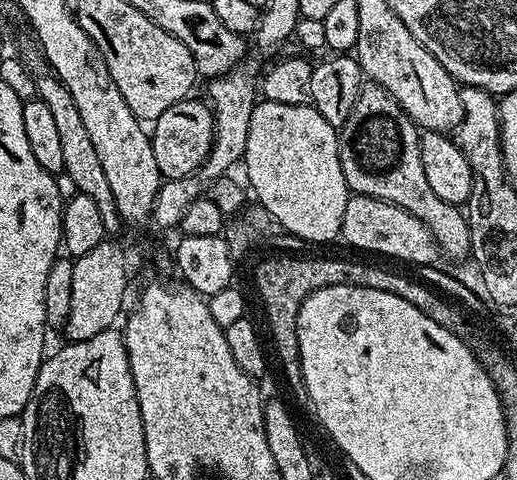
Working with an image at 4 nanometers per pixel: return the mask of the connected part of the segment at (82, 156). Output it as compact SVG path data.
M40 50L21 51L20 57L26 63L26 67L34 75L34 88L37 101L48 104L52 112L52 120L56 123L56 133L60 136L60 149L64 152L64 174L76 184L80 194L92 196L92 201L100 208L100 216L104 220L104 228L107 235L114 236L118 229L124 226L122 217L118 214L116 200L112 200L112 187L104 177L104 167L96 156L96 147L92 145L92 139L84 128L84 120L80 120L80 112L76 109L76 103L72 100L72 92L64 88L62 81L53 72L48 72L45 58Z

